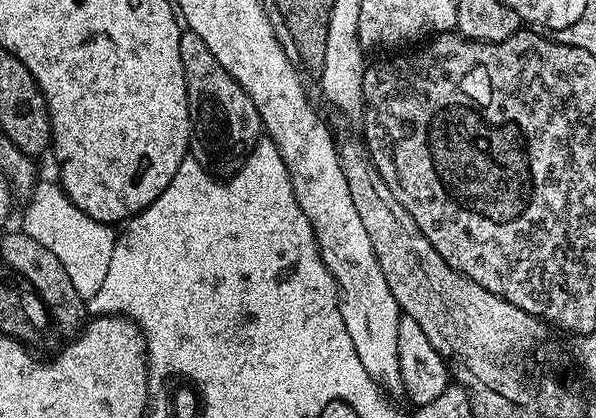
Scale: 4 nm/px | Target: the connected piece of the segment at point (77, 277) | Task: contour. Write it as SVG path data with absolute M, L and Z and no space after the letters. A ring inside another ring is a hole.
M39 179L28 197L27 224L24 231L36 238L64 266L72 284L83 298L92 298L100 290L112 258L116 232L96 218L88 218L84 210L74 205L62 190L61 183Z

